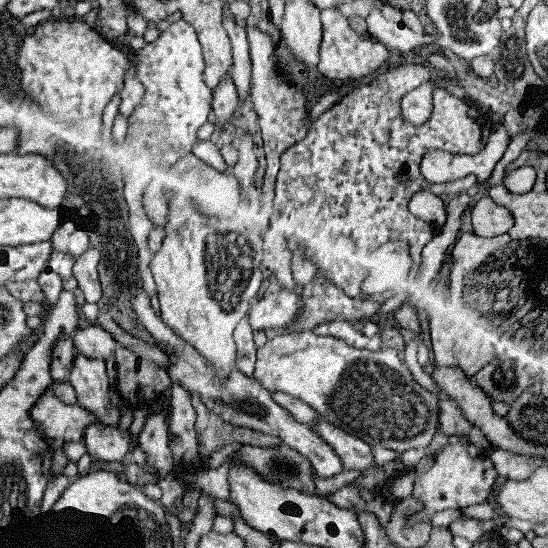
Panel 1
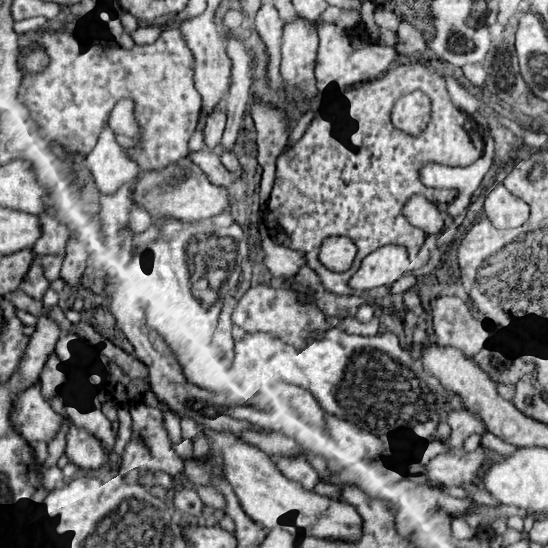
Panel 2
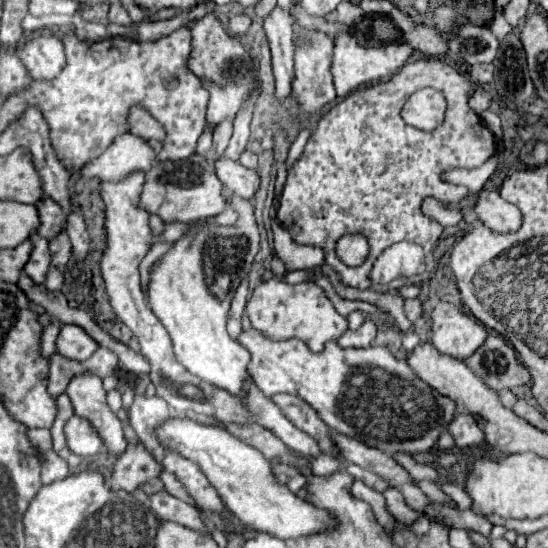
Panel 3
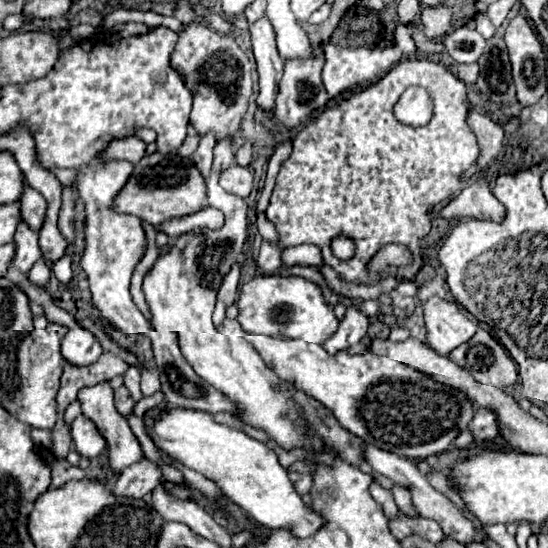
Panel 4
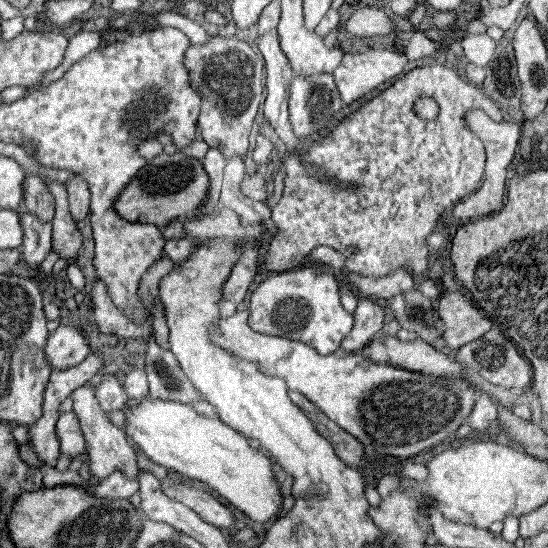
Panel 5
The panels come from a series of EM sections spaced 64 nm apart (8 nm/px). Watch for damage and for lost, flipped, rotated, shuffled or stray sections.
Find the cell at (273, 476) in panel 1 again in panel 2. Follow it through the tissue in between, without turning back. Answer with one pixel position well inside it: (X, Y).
(297, 469)

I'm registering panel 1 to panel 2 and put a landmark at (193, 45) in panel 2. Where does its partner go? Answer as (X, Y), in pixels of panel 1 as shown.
(199, 39)

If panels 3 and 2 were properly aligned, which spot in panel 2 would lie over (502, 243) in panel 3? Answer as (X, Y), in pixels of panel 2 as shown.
(508, 233)

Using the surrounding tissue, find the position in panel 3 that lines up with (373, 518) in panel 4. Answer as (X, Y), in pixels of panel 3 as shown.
(362, 517)

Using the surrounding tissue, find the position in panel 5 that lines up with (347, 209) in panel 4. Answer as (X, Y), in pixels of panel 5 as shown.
(358, 210)

